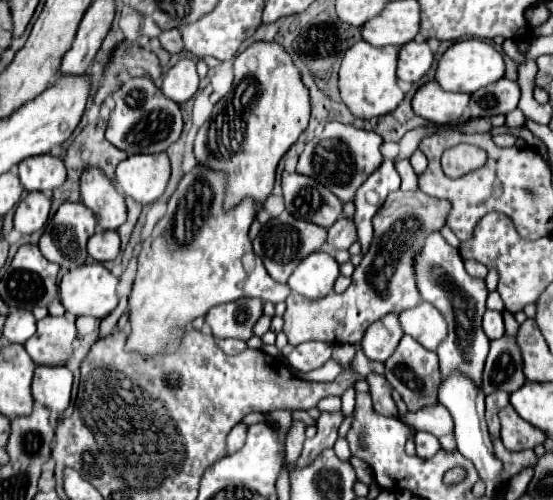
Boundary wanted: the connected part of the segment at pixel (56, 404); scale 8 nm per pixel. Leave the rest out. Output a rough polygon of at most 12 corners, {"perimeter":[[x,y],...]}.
{"perimeter":[[37,367],[33,399],[53,415],[69,407],[73,373]]}

